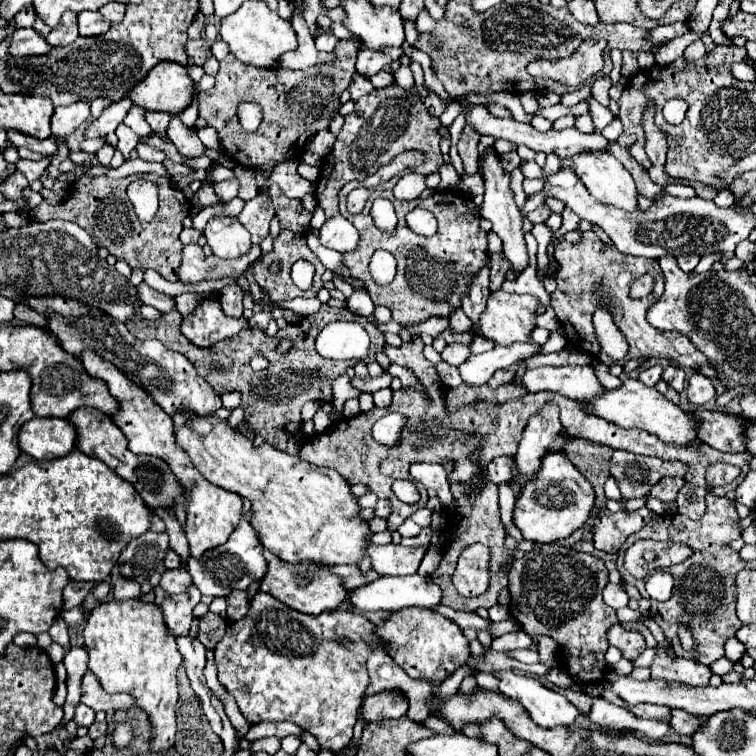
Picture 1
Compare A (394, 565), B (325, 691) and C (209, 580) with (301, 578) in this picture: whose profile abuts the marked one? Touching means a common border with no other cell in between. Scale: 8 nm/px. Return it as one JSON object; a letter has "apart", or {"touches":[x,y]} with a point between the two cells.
{"A":{"touches":[298,562]},"B":{"touches":[294,608]},"C":{"touches":[267,567]}}

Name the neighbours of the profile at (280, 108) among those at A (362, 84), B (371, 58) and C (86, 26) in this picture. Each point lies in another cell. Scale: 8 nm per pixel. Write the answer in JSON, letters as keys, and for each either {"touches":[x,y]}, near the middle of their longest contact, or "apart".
{"A":{"touches":[350,82]},"B":{"touches":[356,60]},"C":"apart"}

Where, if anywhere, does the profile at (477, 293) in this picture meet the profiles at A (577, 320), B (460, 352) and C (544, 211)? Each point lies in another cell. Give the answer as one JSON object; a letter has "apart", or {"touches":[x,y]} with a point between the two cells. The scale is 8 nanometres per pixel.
{"A":"apart","B":"apart","C":"apart"}

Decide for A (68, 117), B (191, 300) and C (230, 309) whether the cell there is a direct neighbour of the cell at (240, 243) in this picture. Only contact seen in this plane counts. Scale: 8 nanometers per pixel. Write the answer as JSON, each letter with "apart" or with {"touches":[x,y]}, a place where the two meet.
{"A":"apart","B":"apart","C":"apart"}

